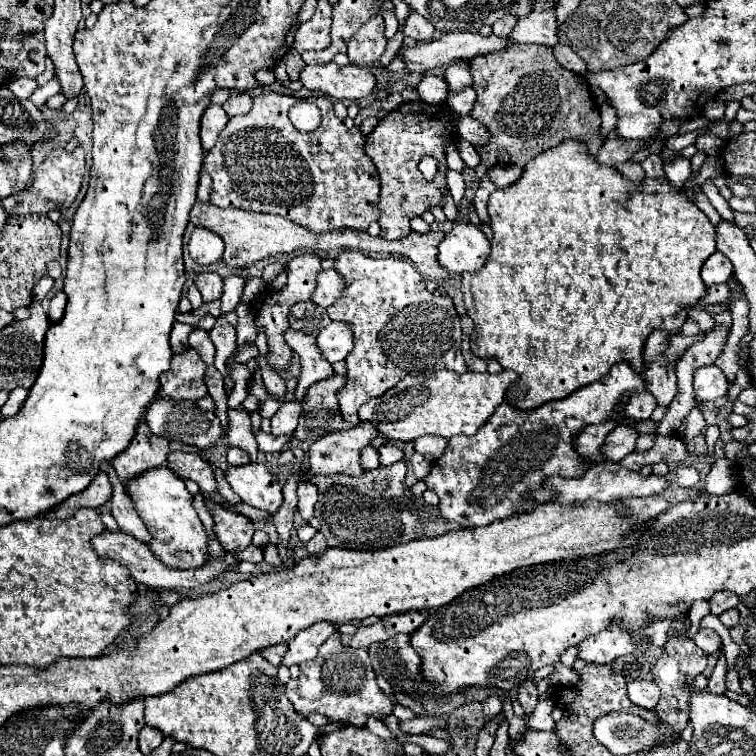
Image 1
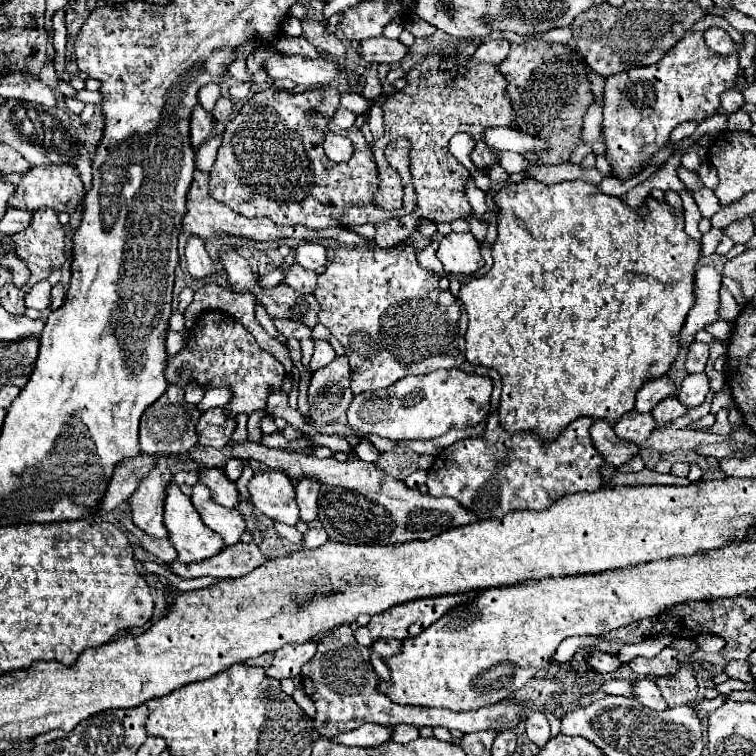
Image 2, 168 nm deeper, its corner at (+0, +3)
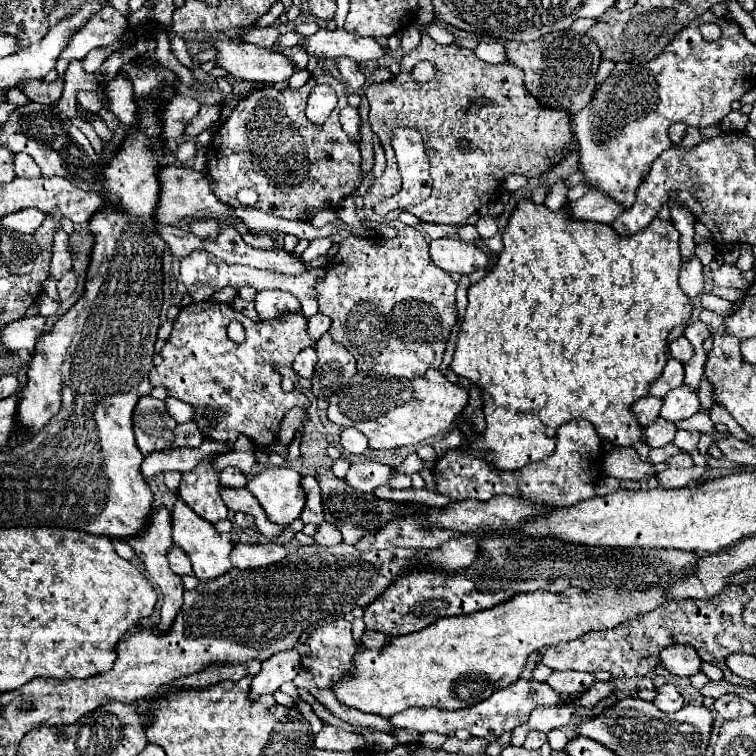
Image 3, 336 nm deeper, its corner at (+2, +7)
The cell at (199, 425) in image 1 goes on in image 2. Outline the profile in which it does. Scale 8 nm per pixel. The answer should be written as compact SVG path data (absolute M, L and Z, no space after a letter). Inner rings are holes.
M171 383L169 389L155 401L155 405L149 405L141 417L141 431L139 431L139 443L141 451L147 455L157 455L157 453L187 453L197 445L197 425L201 419L201 411L197 405L191 405L185 401L185 391L181 385Z

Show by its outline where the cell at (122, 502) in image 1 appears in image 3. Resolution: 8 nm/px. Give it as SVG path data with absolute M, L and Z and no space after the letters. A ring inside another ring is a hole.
M177 545L169 551L169 565L171 565L171 571L177 575L193 575L191 561L189 561L187 553Z

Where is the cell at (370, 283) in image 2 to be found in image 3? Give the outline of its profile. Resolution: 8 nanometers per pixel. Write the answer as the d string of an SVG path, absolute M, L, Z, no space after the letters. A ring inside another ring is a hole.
M405 227L395 239L345 237L341 241L337 255L327 265L325 279L317 285L317 299L319 311L333 319L329 333L357 359L357 369L373 369L381 375L407 379L423 375L431 367L439 369L449 333L457 323L457 283L449 277L449 273L435 269L429 261L427 249L429 245L421 231L413 227Z

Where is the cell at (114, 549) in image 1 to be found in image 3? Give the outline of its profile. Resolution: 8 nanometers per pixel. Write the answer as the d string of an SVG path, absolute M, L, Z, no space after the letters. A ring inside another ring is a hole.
M237 543L231 553L231 563L237 569L253 569L277 563L287 555L289 549L281 543Z

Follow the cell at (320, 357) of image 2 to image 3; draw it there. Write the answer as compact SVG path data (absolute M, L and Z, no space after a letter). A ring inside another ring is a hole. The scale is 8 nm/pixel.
M311 347L311 349L301 351L301 353L295 357L295 361L293 361L293 369L295 369L295 373L297 373L299 377L303 377L303 379L311 379L315 363L317 363L317 353L315 353L315 347Z

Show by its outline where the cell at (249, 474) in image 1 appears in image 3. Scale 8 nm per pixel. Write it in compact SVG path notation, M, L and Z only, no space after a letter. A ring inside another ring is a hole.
M291 467L265 469L249 479L247 487L273 523L291 525L303 511L305 491L301 487L301 475Z

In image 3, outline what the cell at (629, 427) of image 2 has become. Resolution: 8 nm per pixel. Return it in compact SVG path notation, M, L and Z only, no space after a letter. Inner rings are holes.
M661 397L639 399L639 401L633 405L633 413L637 415L639 425L643 425L643 427L651 425L651 423L659 417L659 409L661 409L661 405L663 405L663 399L661 399Z

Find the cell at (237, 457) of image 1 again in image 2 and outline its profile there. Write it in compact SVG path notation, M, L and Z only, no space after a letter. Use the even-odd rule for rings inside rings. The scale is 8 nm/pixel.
M235 457L225 463L225 475L227 475L231 481L237 481L237 479L239 479L241 469L243 469L243 463L241 463L239 459L235 459Z

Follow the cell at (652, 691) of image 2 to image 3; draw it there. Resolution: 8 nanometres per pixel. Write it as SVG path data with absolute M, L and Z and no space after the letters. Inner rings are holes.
M671 683L663 685L661 689L657 689L657 697L655 697L653 703L655 703L657 709L661 709L665 713L675 713L685 705L683 697L677 693L677 689Z

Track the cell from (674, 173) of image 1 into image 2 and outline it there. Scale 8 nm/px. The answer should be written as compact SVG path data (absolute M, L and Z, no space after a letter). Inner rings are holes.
M689 189L681 191L681 199L683 199L683 215L685 215L685 231L695 237L701 239L701 231L699 231L699 219L701 219L701 211L691 195Z

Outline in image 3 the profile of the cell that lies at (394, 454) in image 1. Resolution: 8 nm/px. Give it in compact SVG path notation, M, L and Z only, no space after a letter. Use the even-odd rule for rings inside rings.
M347 427L341 431L339 435L339 445L343 447L345 453L353 453L353 455L363 455L367 451L367 441L365 435L359 433L353 427Z

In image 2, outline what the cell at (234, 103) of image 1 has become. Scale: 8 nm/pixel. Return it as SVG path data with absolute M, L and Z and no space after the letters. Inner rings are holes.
M221 97L213 107L213 115L219 123L227 121L231 117L231 113L233 113L233 101L229 97Z

